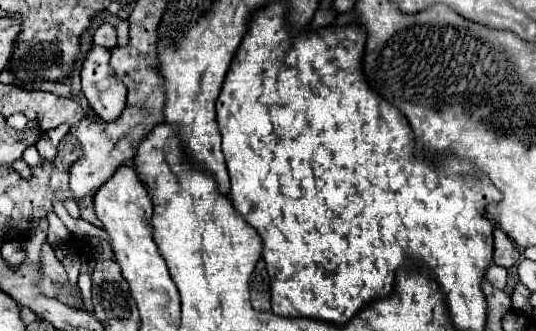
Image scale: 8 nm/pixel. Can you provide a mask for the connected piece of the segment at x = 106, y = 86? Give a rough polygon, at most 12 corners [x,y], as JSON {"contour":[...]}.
{"contour":[[93,45],[81,69],[97,117],[115,121],[127,99],[109,67],[111,51]]}

